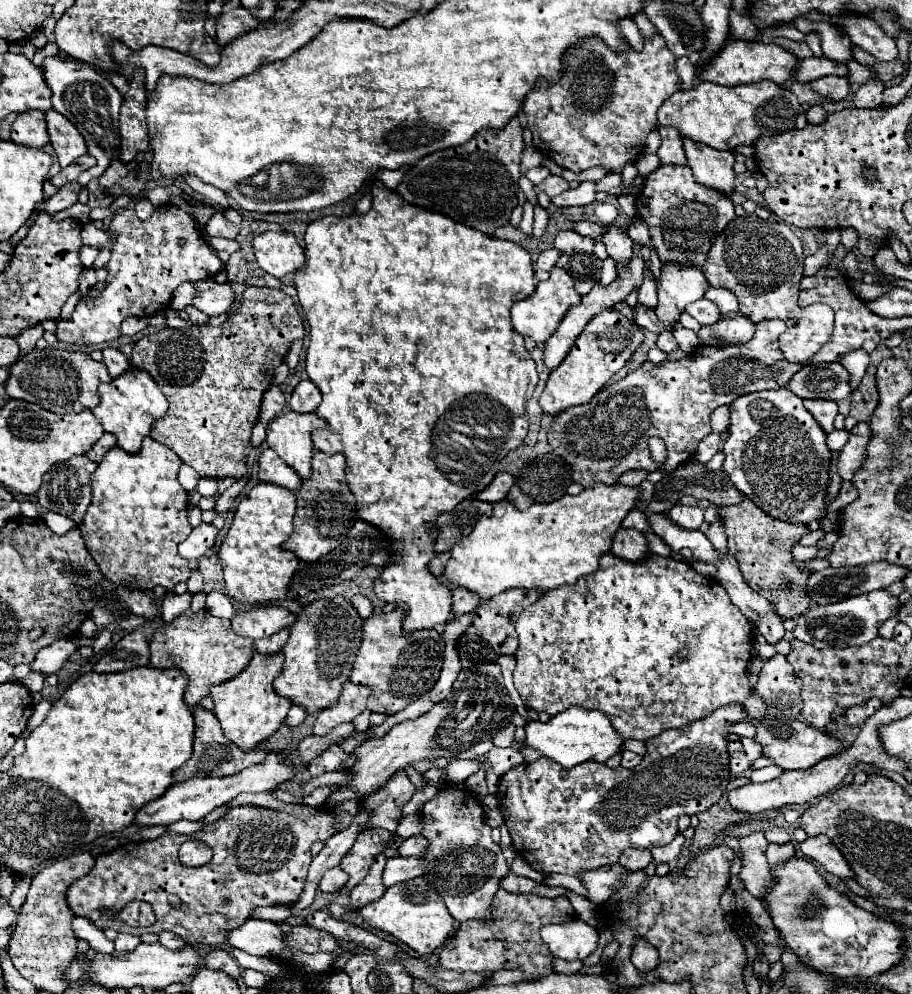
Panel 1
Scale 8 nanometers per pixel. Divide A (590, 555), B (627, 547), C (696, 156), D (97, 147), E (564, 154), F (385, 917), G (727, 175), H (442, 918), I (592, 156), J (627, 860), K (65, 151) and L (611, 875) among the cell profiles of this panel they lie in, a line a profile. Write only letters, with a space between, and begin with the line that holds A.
A
B
C G
D
E I
F H
J
K
L

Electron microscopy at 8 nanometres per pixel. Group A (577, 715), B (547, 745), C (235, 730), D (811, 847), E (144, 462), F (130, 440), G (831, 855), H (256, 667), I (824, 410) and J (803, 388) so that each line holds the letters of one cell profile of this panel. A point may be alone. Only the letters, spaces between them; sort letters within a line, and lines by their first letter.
A B
C H
D G
E
F
I
J

